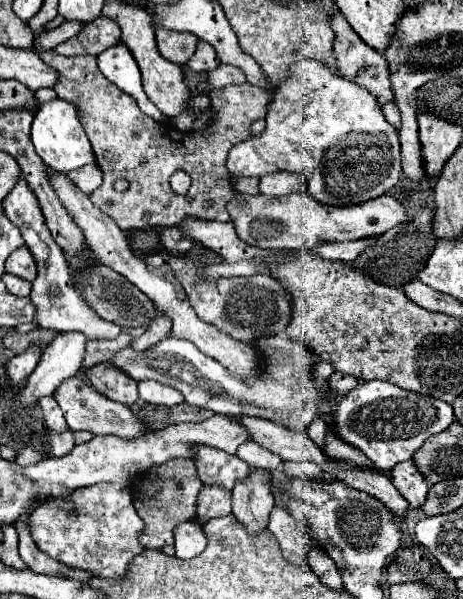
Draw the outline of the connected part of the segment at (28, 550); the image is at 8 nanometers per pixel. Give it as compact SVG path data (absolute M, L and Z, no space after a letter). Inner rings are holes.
M33 505L27 507L27 513L21 515L17 519L17 533L19 533L19 555L21 559L27 563L27 567L35 573L43 573L43 575L57 575L57 577L71 577L79 583L85 583L91 579L89 573L85 571L77 571L73 567L65 567L63 563L57 563L55 559L51 559L49 555L45 555L37 543L31 537L31 529L29 529L29 517L33 513Z

